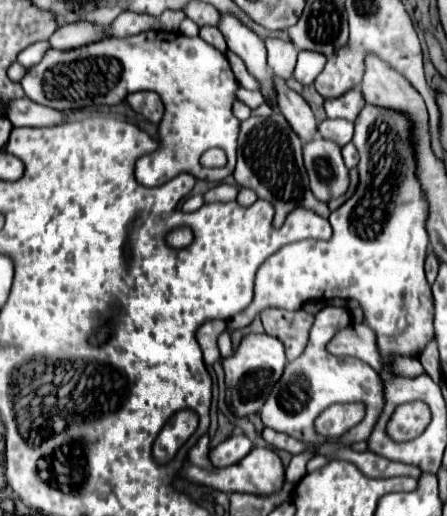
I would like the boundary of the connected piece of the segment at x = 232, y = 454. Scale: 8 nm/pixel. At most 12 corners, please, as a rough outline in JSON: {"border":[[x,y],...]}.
{"border":[[244,434],[230,436],[214,450],[216,468],[232,466],[252,447]]}

